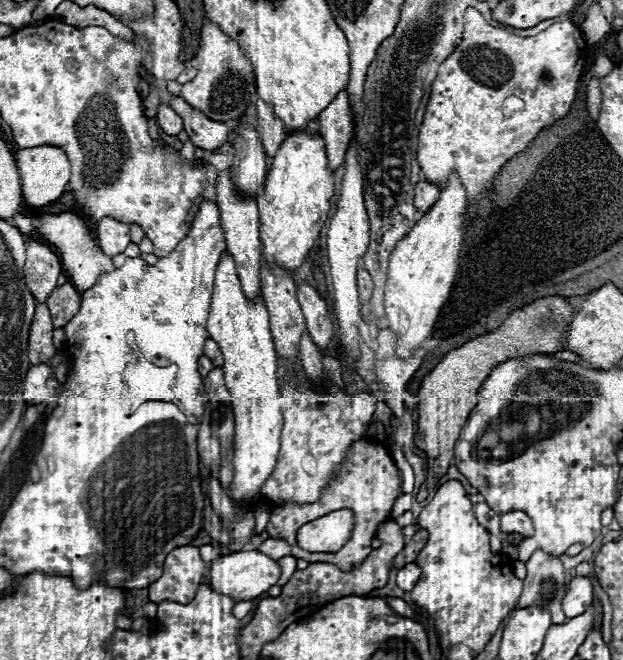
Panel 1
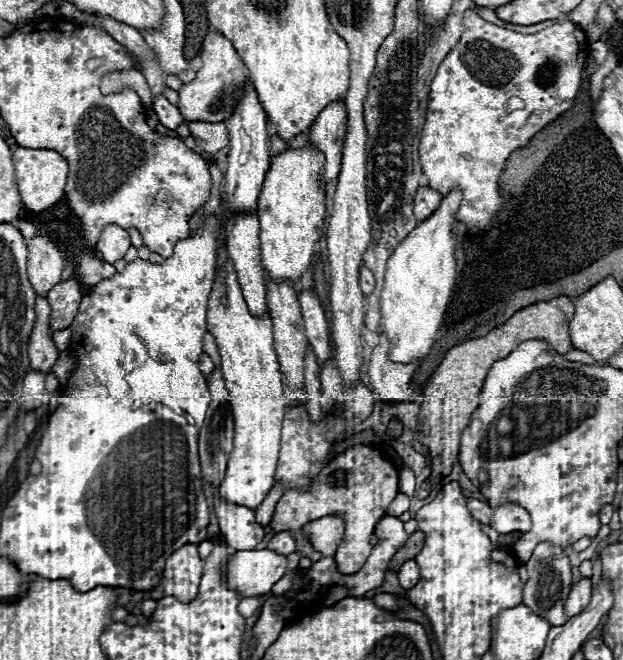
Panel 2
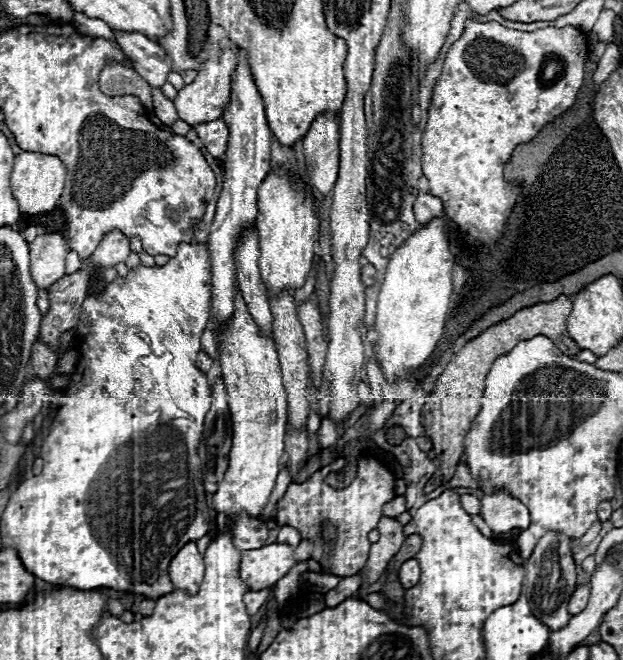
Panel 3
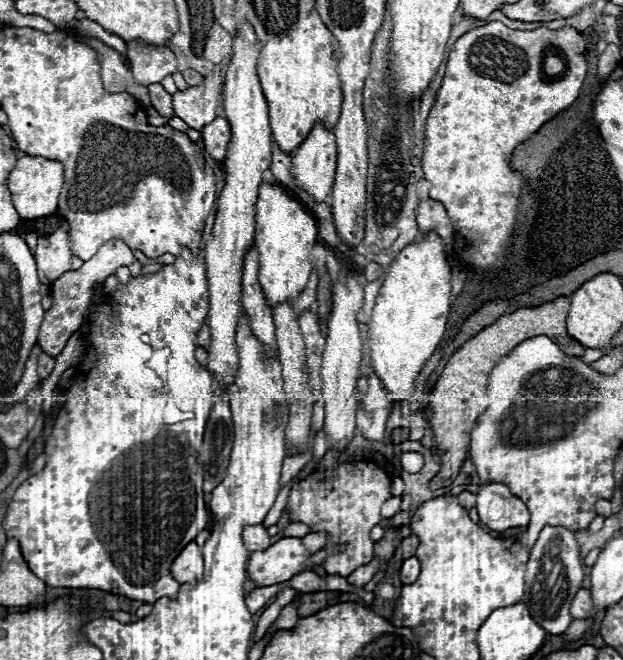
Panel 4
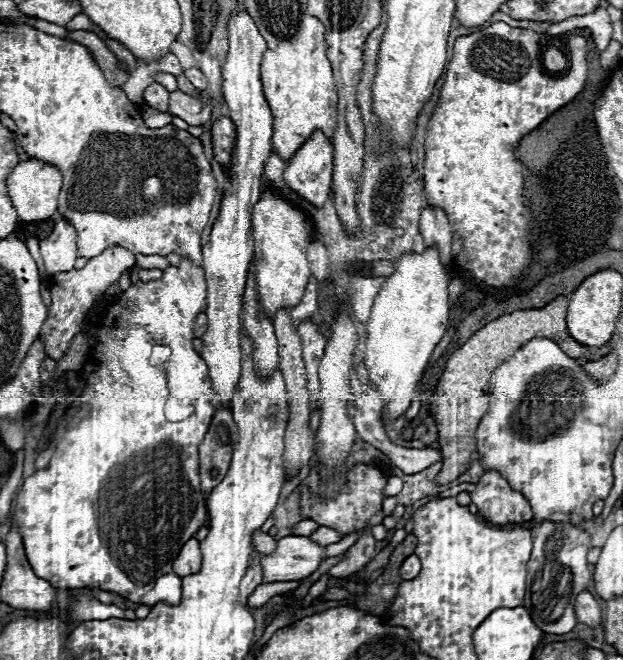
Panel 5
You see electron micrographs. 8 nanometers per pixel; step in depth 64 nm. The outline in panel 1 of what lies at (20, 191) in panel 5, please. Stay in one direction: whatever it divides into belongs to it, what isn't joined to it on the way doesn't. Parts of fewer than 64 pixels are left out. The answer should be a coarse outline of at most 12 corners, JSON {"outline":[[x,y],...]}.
{"outline":[[56,146],[20,148],[16,166],[24,200],[58,200],[70,162]]}

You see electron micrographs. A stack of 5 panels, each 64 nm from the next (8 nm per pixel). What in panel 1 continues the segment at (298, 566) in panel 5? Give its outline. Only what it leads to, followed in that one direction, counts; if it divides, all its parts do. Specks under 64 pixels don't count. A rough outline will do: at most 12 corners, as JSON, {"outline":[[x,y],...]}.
{"outline":[[258,550],[212,562],[206,578],[236,602],[258,598],[280,566]]}

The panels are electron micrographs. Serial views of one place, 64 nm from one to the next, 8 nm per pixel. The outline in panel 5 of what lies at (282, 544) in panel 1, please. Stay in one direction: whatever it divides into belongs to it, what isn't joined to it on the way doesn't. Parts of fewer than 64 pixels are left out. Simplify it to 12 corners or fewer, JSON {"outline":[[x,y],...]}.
{"outline":[[302,520],[292,528],[296,536],[310,536],[318,530],[312,520]]}

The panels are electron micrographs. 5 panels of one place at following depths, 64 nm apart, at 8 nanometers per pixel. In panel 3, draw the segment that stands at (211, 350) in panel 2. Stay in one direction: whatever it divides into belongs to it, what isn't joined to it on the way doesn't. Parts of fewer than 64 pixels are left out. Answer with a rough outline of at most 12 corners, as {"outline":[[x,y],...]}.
{"outline":[[210,328],[202,332],[202,350],[216,360],[216,334]]}

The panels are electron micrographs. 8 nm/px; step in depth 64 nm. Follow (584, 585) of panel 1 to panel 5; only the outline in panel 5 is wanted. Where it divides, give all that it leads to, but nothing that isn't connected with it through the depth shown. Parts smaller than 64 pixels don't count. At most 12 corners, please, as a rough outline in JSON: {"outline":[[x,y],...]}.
{"outline":[[594,594],[576,598],[576,618],[588,628],[602,626],[602,604]]}

